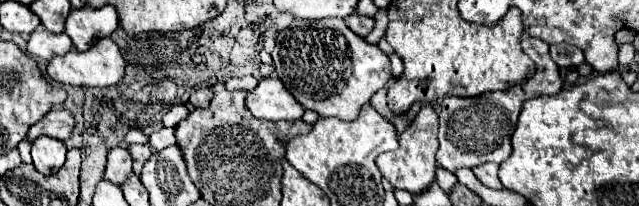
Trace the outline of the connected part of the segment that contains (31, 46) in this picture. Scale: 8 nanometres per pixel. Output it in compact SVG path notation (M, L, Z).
M41 24L35 28L35 32L31 34L29 42L27 42L27 52L33 58L43 58L43 60L51 60L57 54L65 54L71 50L71 38L67 34L51 34L49 30L45 30Z

